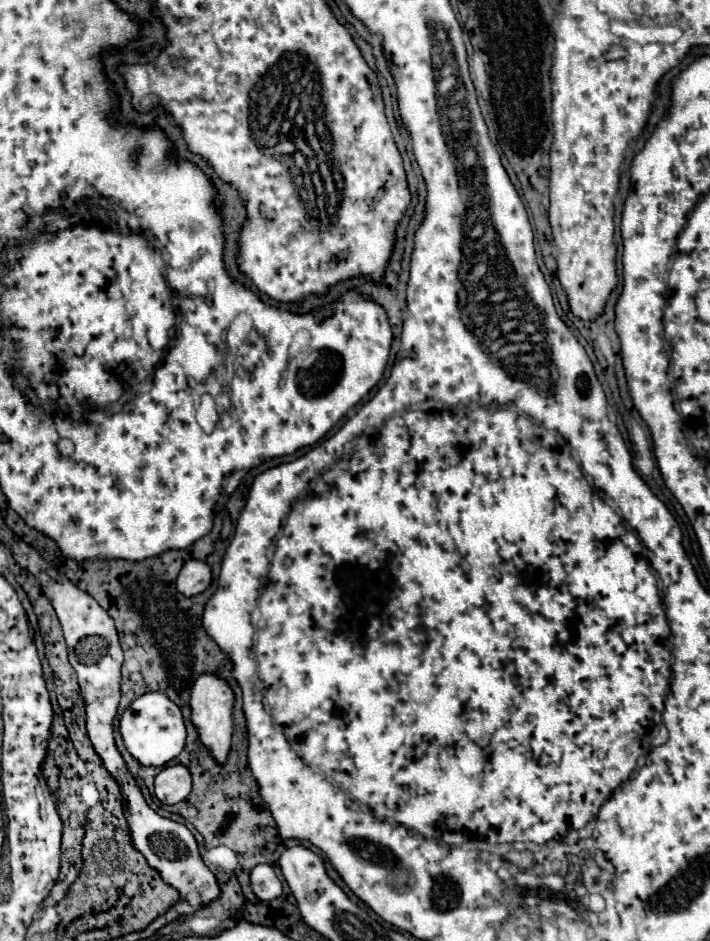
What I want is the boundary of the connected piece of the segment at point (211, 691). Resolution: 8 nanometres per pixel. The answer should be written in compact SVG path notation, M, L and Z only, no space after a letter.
M202 674L192 688L190 698L190 710L192 710L192 724L198 730L200 742L208 748L210 756L216 760L216 764L224 766L228 752L230 752L230 738L232 738L232 706L234 706L234 694L230 686L220 680L214 674Z

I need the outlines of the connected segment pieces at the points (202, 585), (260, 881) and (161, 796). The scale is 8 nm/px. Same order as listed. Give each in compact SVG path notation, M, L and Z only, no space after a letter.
M188 560L176 580L176 588L184 596L196 596L204 592L212 582L212 572L206 562L200 560Z
M258 864L250 872L252 890L259 899L271 901L282 895L282 882L270 864Z
M168 766L154 780L156 798L162 804L178 804L186 800L192 790L192 778L184 766Z

